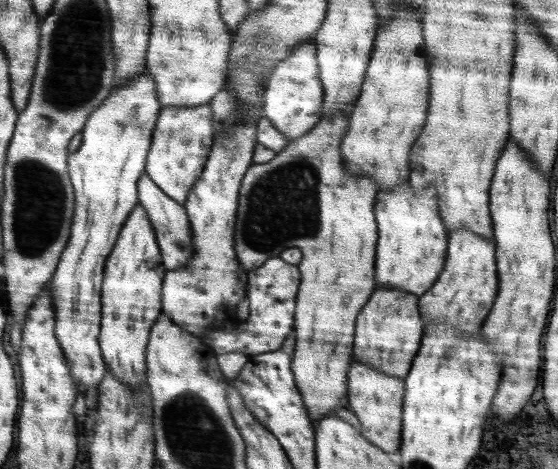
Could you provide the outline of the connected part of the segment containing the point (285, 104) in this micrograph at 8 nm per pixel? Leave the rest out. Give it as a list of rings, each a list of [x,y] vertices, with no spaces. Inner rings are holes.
[[[310,39],[293,50],[288,58],[278,62],[270,73],[264,95],[265,118],[286,139],[301,138],[321,120],[324,114],[325,88],[321,82],[320,64],[317,61],[317,44]]]

